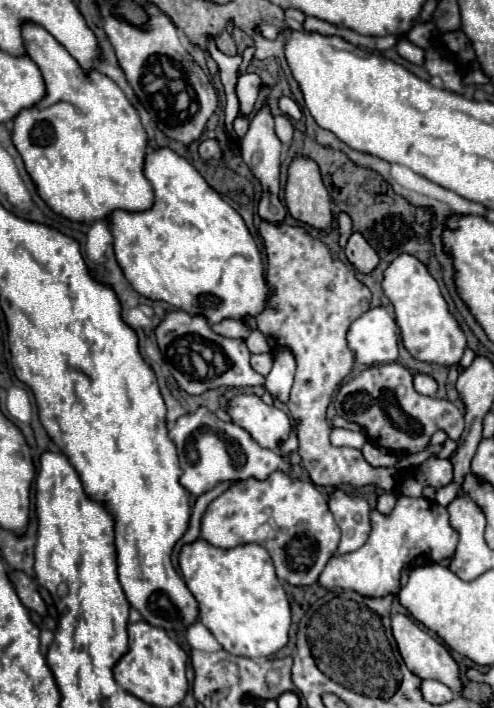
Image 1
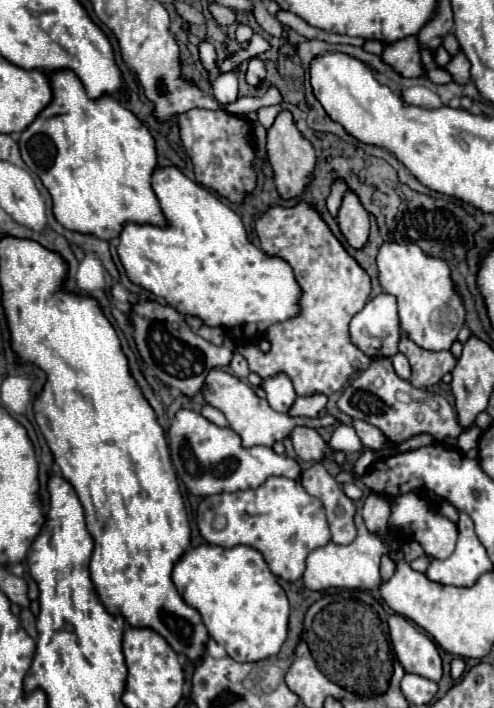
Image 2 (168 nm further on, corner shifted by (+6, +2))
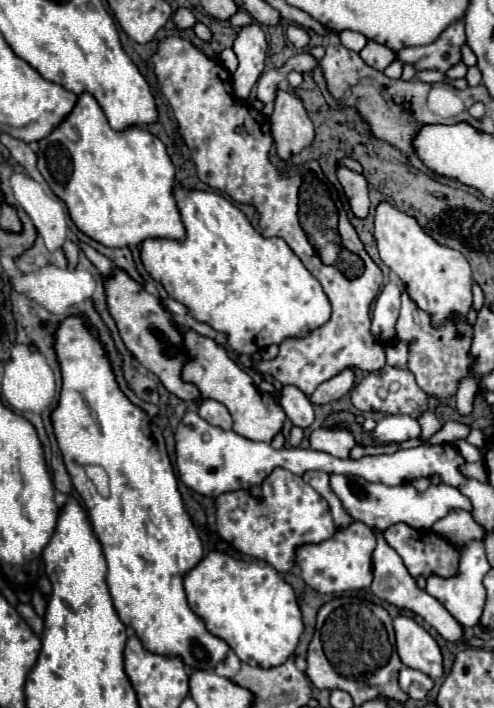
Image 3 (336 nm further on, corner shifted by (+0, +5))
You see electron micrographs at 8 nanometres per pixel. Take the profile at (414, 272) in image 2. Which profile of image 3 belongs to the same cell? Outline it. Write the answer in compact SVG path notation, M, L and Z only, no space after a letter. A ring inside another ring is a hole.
M387 201L377 205L373 235L383 263L401 279L403 285L407 285L409 297L423 311L433 315L433 325L447 321L453 311L467 315L471 309L471 267L461 251L437 243L431 235L421 231L421 225L413 215L405 215Z

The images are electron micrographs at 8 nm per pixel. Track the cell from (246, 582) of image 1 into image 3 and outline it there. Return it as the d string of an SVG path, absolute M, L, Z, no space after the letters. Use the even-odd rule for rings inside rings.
M211 551L185 575L189 607L201 617L207 631L223 639L235 655L253 667L269 669L285 663L303 633L303 619L289 583L271 567L245 561L231 553Z

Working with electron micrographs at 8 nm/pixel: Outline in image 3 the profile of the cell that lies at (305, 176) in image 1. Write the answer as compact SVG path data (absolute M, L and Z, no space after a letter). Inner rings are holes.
M277 89L275 109L269 117L271 133L277 143L277 155L281 159L289 159L291 155L299 153L303 147L311 145L315 137L313 123L301 103L291 91Z

